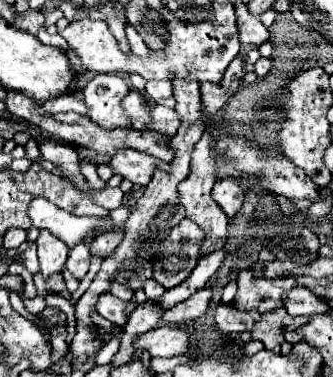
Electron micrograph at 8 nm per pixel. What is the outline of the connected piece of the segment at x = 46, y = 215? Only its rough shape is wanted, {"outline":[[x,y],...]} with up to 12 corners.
{"outline":[[47,198],[29,202],[35,228],[69,248],[101,228],[101,218],[77,218]]}

